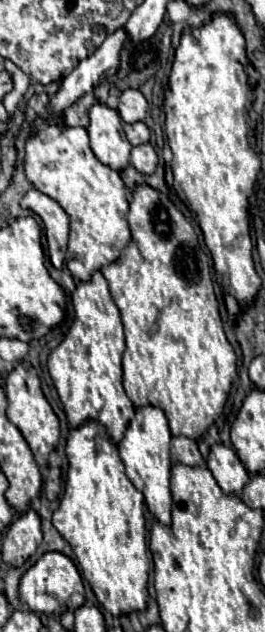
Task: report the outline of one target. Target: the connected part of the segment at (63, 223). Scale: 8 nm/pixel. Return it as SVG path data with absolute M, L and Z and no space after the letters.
M29 189L23 199L21 207L37 213L45 225L45 237L49 245L49 259L51 263L61 269L65 251L67 251L67 241L69 241L69 217L63 211L63 207L47 197L45 193L37 189Z

